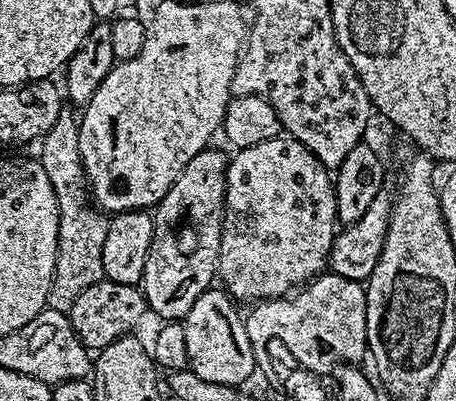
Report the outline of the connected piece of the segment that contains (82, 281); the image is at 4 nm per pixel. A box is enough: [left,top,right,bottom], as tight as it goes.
[37,109,109,313]

